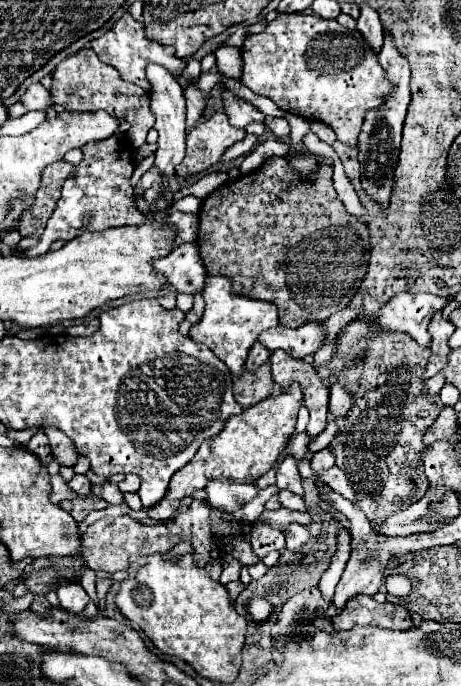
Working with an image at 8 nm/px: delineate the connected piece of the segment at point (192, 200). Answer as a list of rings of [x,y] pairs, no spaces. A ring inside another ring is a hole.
[[[188,195],[180,199],[177,203],[175,203],[175,205],[165,211],[165,215],[169,215],[175,211],[198,214],[201,205],[202,200],[196,198],[193,195]]]

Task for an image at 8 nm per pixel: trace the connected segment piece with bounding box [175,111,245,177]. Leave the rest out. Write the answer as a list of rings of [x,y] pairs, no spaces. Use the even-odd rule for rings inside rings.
[[[223,111],[213,113],[211,119],[199,123],[187,135],[187,155],[177,165],[179,177],[189,177],[219,163],[223,153],[245,137],[245,129],[235,129]]]

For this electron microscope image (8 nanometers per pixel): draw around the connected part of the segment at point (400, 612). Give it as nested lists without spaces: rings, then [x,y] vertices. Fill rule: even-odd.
[[[357,595],[349,599],[343,613],[333,619],[335,629],[351,629],[353,625],[379,625],[389,629],[411,629],[411,613],[403,605],[377,603],[373,597]]]

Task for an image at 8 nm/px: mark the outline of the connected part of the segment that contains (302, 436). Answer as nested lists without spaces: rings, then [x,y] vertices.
[[[297,433],[289,439],[289,447],[285,453],[293,455],[295,459],[303,459],[307,455],[307,445],[311,443],[311,439],[307,437],[307,433]]]

